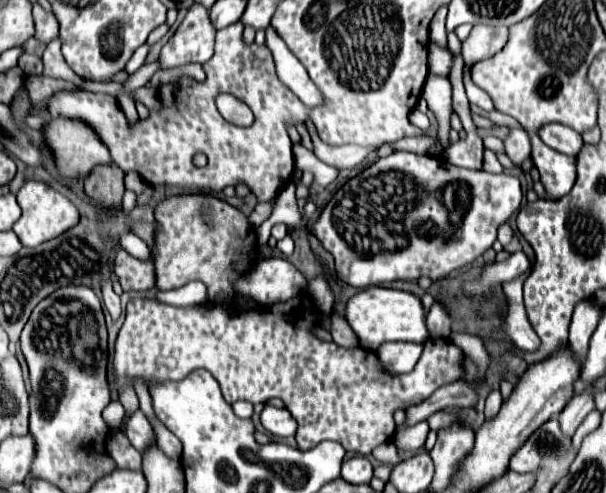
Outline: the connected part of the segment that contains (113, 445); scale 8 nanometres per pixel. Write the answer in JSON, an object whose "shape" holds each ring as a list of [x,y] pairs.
{"shape":[[[111,432],[107,436],[105,448],[109,456],[115,460],[117,468],[129,468],[129,470],[141,470],[143,456],[131,446],[127,436],[123,432]]]}

